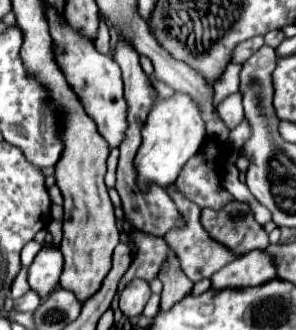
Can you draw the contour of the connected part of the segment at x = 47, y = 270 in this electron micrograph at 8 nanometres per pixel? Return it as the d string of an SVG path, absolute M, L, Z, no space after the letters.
M42 244L42 250L36 254L34 262L30 264L28 282L30 288L40 294L40 298L48 296L56 286L62 272L62 254L54 244Z

